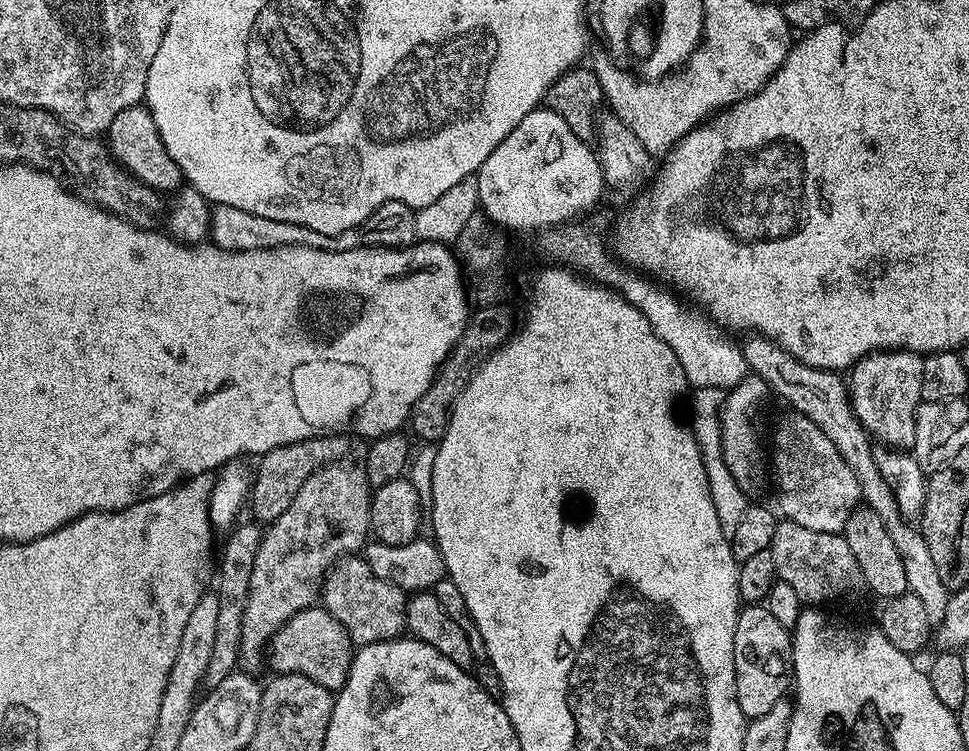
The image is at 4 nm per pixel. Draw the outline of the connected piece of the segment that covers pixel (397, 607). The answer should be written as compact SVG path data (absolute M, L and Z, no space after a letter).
M359 555L345 556L328 569L322 589L322 606L348 631L353 645L395 640L405 631L406 593L388 580L378 578Z

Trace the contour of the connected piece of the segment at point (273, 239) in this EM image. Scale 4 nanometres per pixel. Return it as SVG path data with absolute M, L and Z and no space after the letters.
M225 204L215 205L211 209L212 222L210 225L211 243L222 250L231 252L245 252L246 250L262 250L263 248L277 248L287 244L305 244L311 248L325 248L331 252L354 250L361 247L362 236L357 229L342 230L337 236L318 234L309 228L294 226L290 222L274 222L274 218L262 218L259 214L249 214L246 210L237 210L234 206Z

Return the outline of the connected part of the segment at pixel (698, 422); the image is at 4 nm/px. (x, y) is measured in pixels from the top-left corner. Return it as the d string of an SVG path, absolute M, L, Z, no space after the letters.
M692 388L690 397L692 401L688 404L688 416L690 427L694 438L698 442L698 450L702 454L702 466L706 466L706 482L710 482L710 498L714 498L714 510L718 514L718 522L722 526L725 534L731 534L738 527L738 522L742 522L742 514L746 514L750 503L750 497L747 496L745 489L730 474L730 466L726 466L726 458L722 450L722 426L720 425L720 409L724 407L724 398L726 392L722 388Z

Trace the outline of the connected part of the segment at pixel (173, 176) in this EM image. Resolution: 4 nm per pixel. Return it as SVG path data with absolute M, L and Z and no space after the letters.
M143 103L122 110L122 114L118 114L118 118L114 118L114 122L110 122L106 133L106 143L113 160L129 176L142 181L154 191L161 194L172 194L185 183L182 170L174 162L174 158L170 158L166 146L158 134L158 126Z

